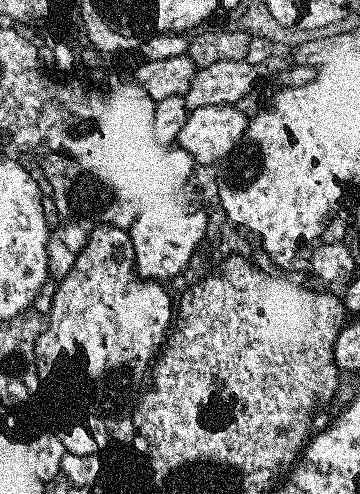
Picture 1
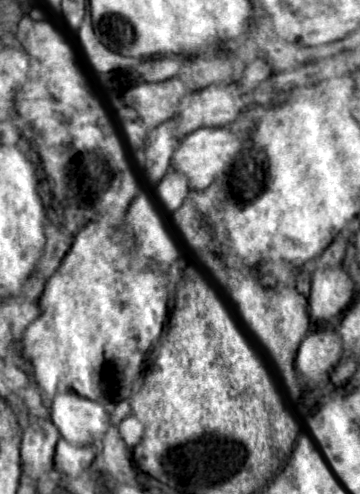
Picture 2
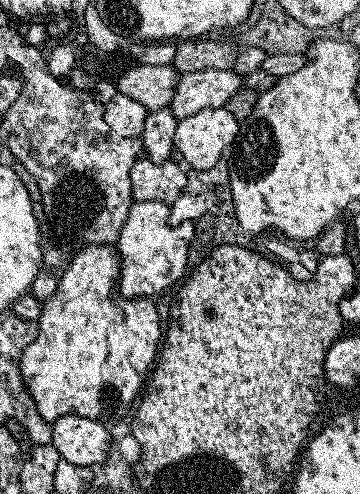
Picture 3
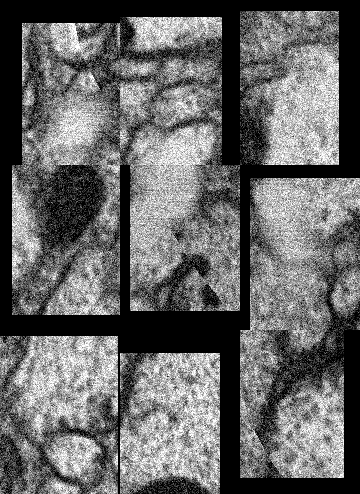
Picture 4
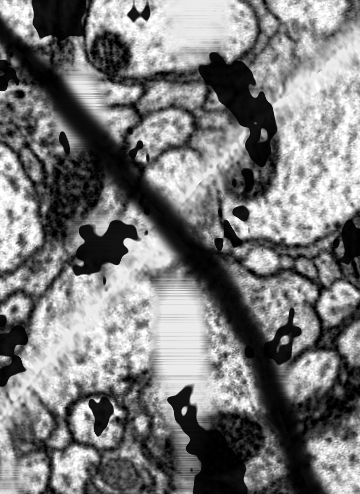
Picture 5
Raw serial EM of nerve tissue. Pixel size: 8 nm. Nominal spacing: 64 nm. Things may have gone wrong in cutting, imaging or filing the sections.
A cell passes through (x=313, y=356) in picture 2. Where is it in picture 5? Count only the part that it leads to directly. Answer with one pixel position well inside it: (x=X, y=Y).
(x=313, y=375)

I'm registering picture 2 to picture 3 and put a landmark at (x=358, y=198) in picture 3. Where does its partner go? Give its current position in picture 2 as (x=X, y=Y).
(x=358, y=216)

